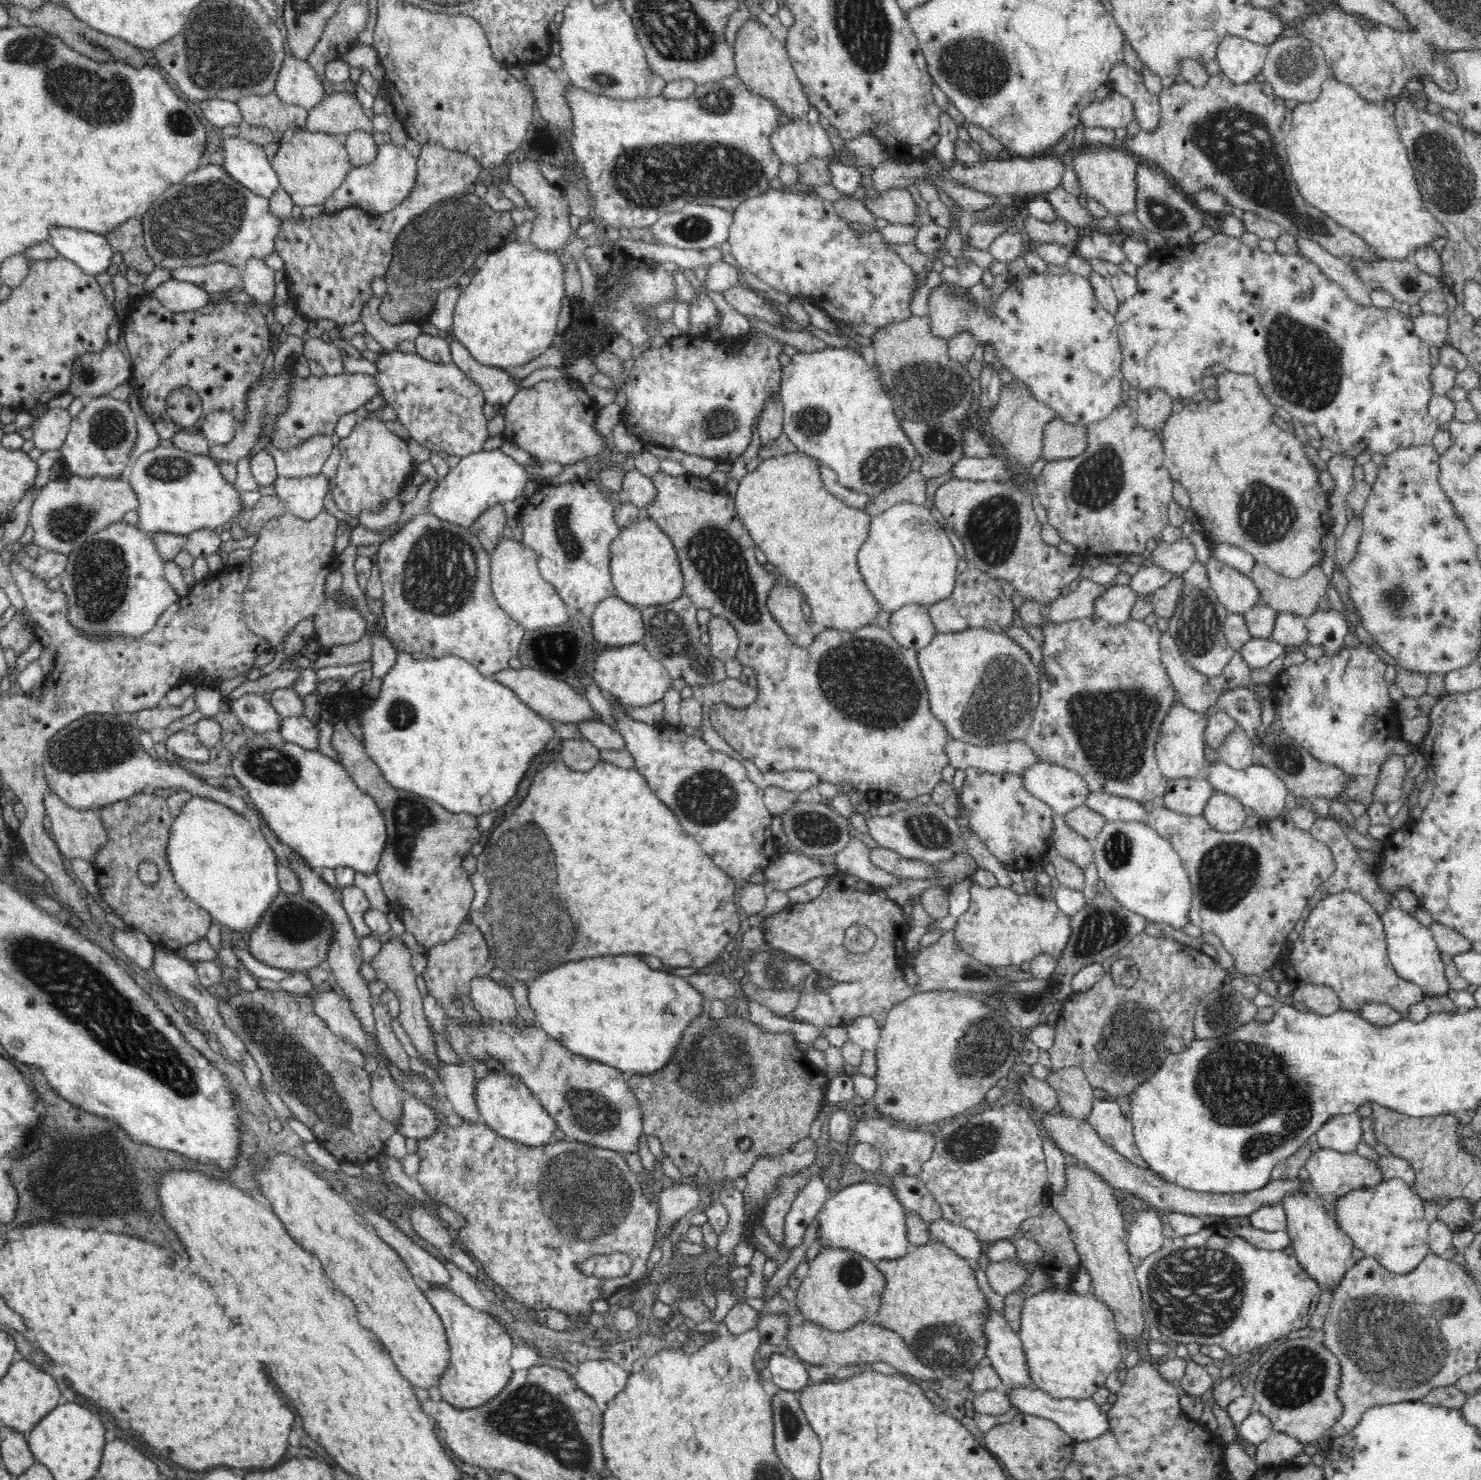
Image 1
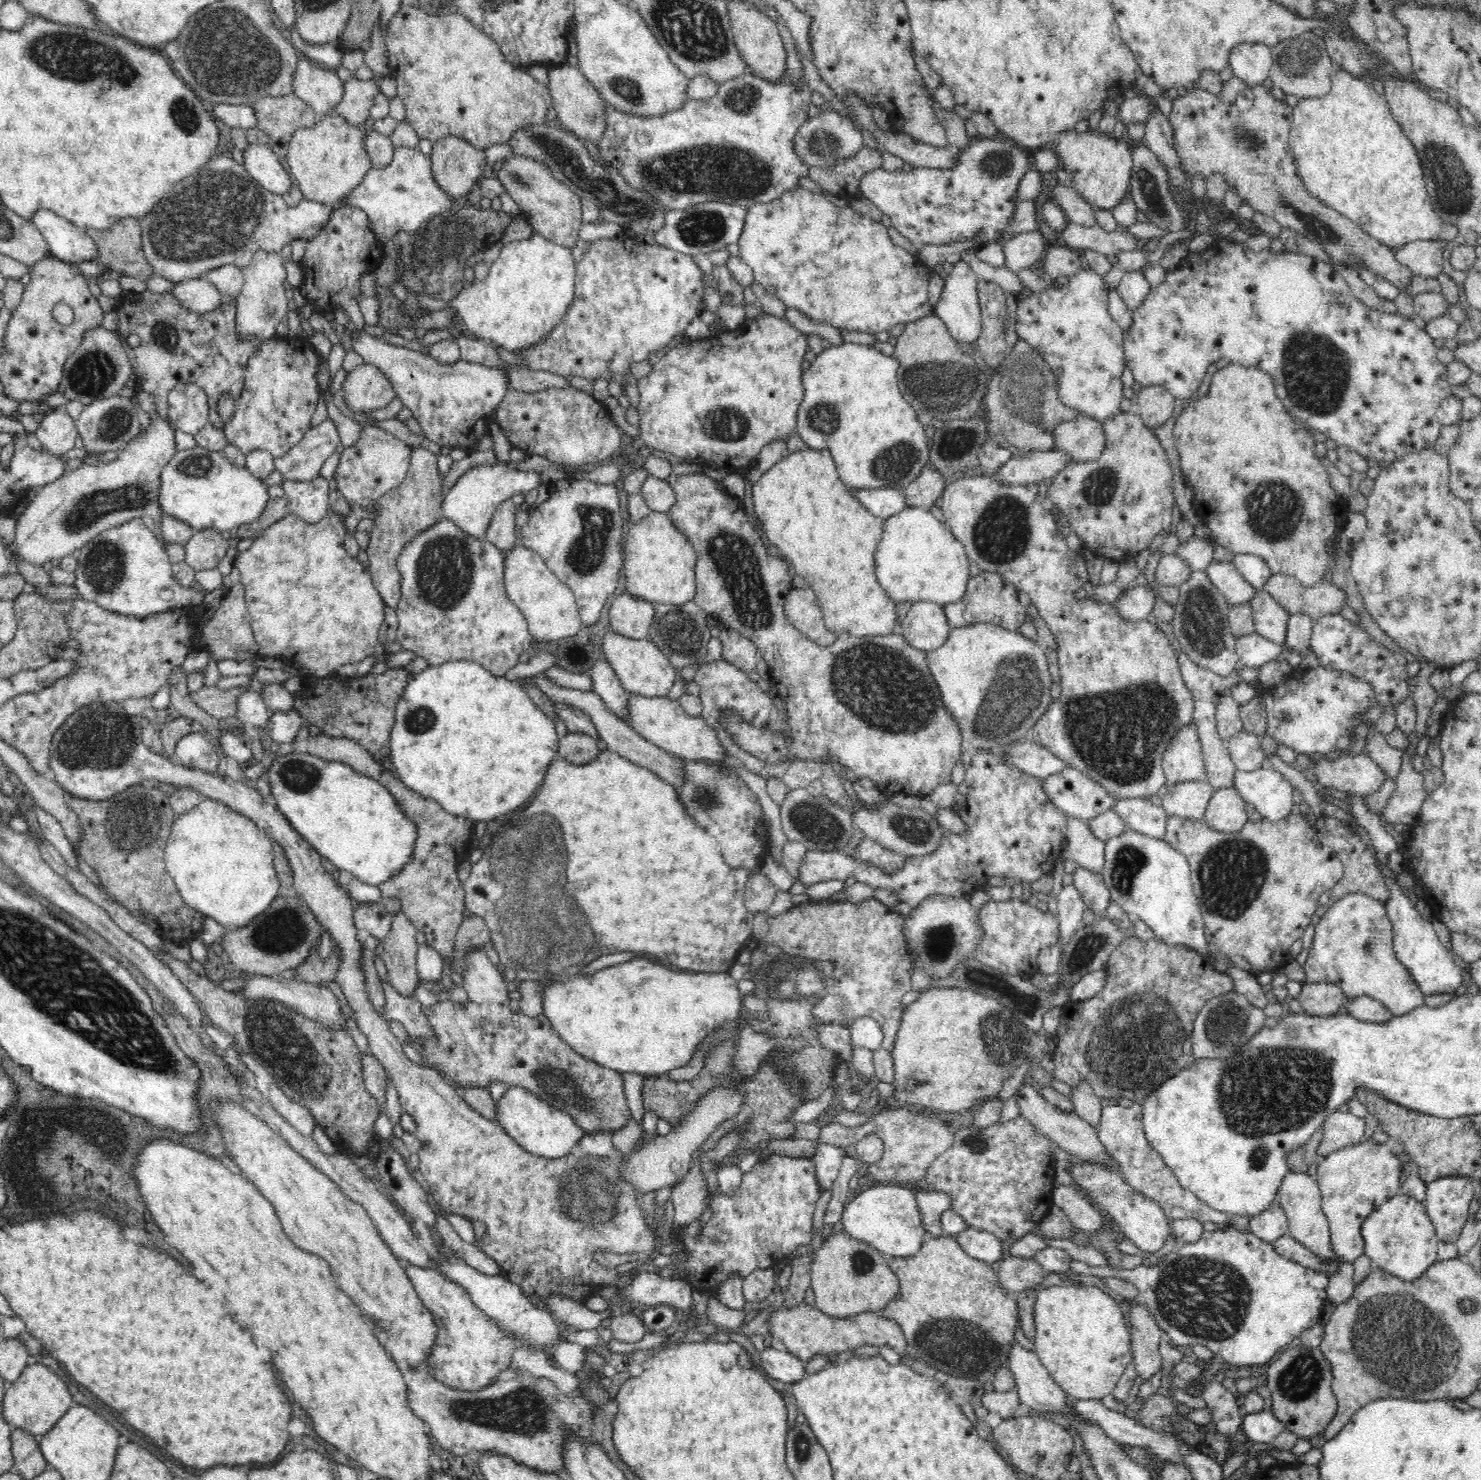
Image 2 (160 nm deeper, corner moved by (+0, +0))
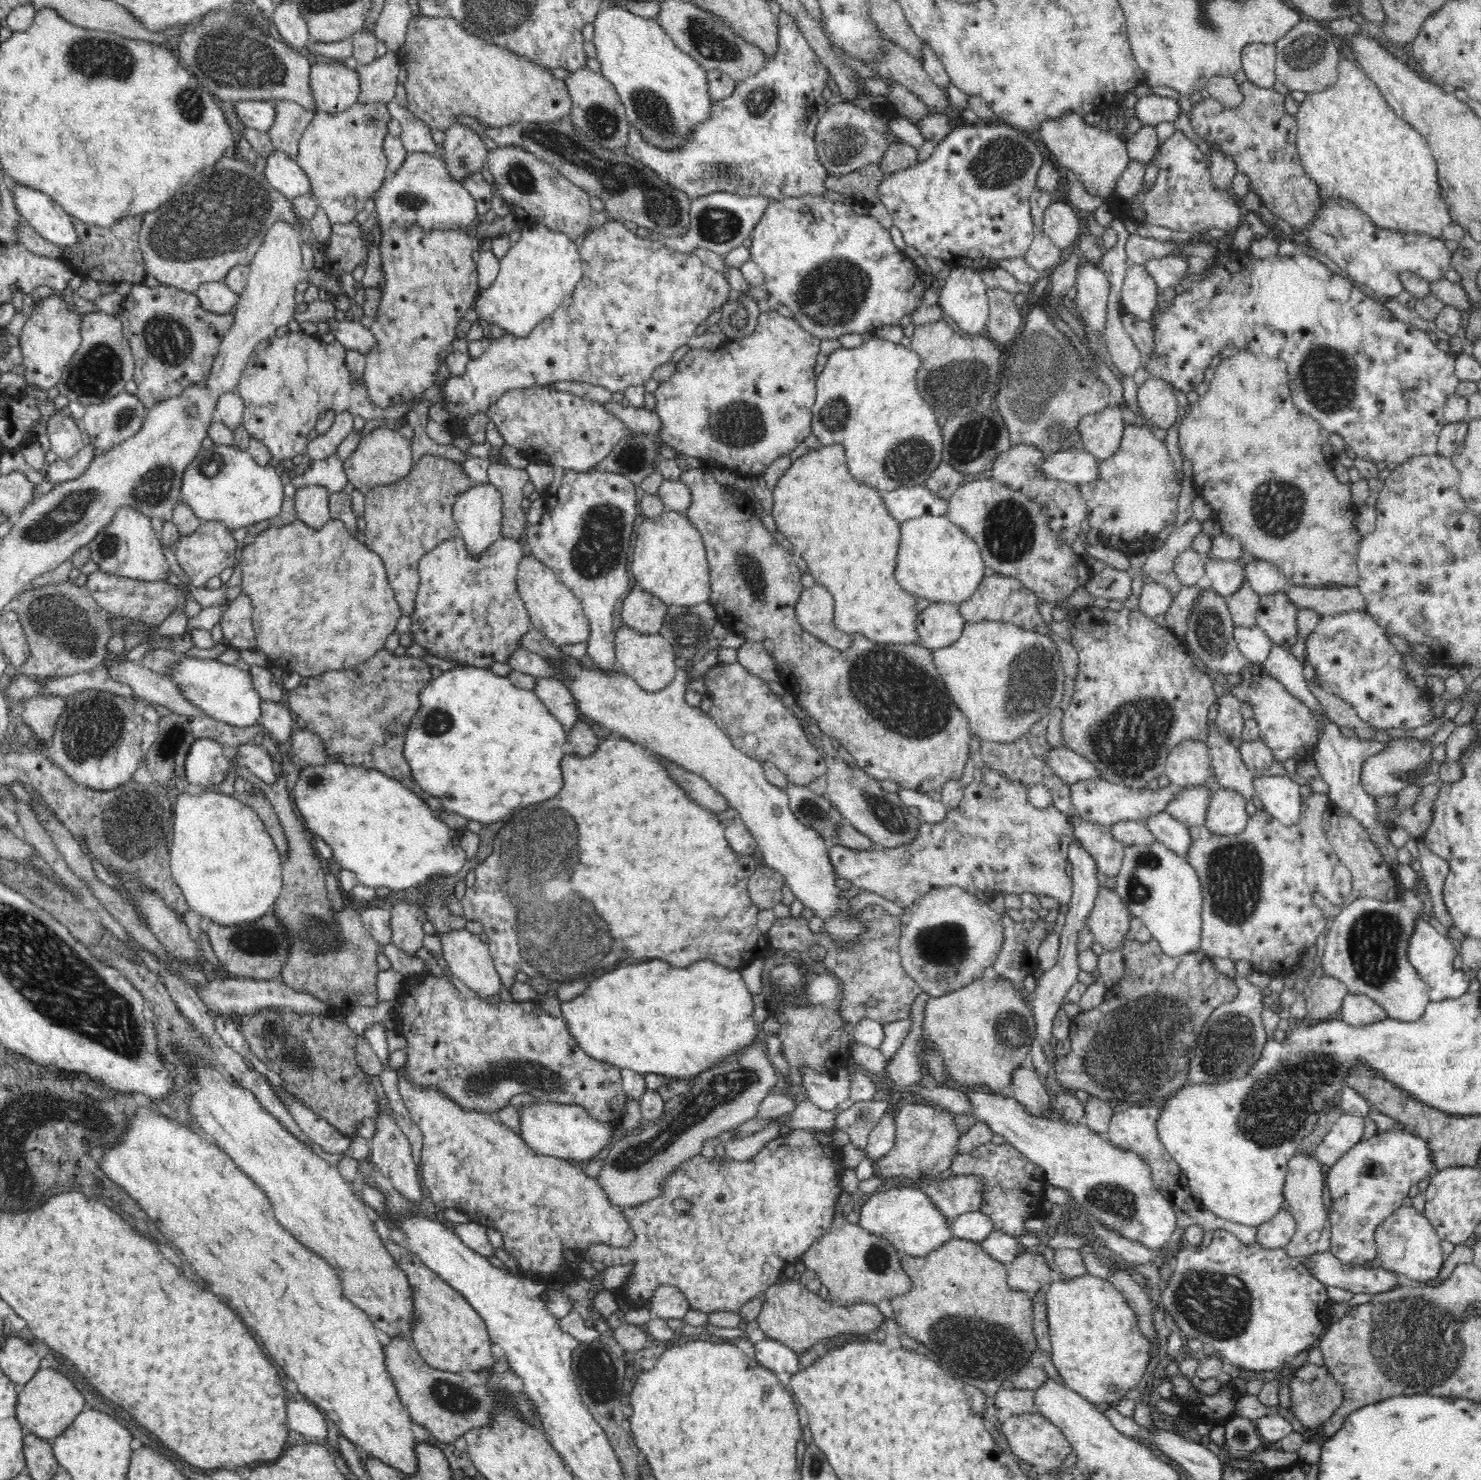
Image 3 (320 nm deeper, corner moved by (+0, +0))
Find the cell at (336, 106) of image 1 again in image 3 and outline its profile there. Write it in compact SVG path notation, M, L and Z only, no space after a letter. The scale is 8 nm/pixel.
M386 51L383 56L376 57L370 64L358 65L356 70L360 78L360 94L356 102L390 102L396 96L398 75L400 71L398 55L394 51Z

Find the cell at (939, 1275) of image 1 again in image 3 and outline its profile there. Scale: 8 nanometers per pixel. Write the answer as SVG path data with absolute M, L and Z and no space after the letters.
M953 1237L924 1257L900 1254L900 1266L912 1279L912 1288L892 1303L898 1331L927 1346L960 1378L982 1382L1010 1381L1028 1364L1032 1352L1038 1349L1032 1329L1032 1298L1008 1285L1008 1271L1003 1262L994 1260L976 1242Z

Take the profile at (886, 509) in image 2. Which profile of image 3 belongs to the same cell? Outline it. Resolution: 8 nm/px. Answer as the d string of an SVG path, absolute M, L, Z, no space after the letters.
M904 486L882 492L888 513L899 522L922 515L942 516L948 512L948 502L932 493L926 486Z

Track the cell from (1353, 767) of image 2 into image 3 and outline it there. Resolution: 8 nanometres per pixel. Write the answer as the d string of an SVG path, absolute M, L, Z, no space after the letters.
M1416 737L1392 738L1378 754L1369 756L1361 766L1361 783L1366 792L1374 797L1395 794L1410 784L1423 787L1440 784L1440 764L1432 757L1432 743Z

